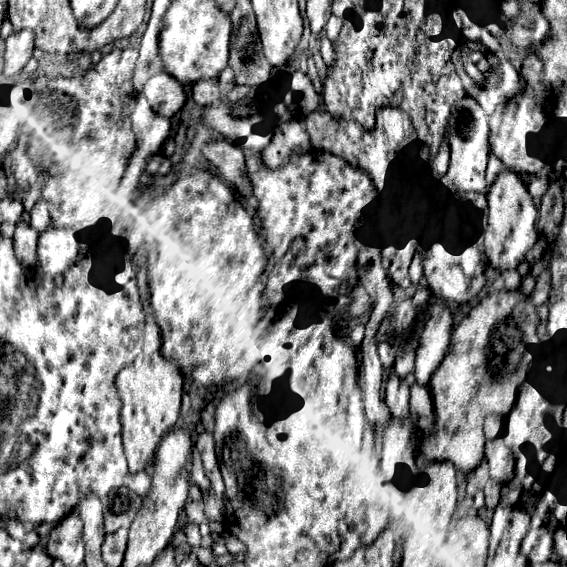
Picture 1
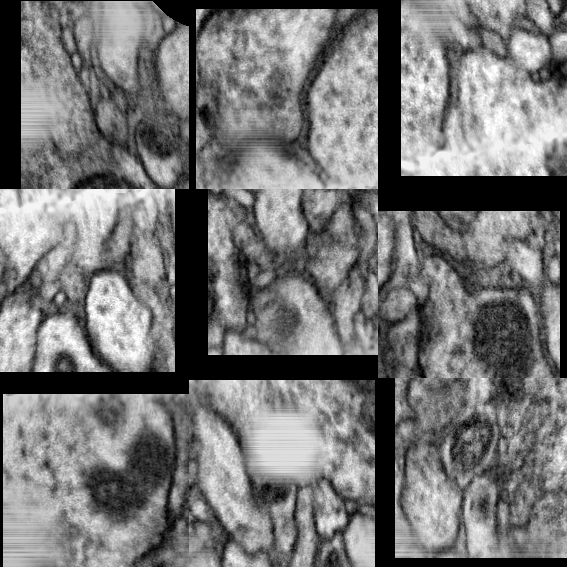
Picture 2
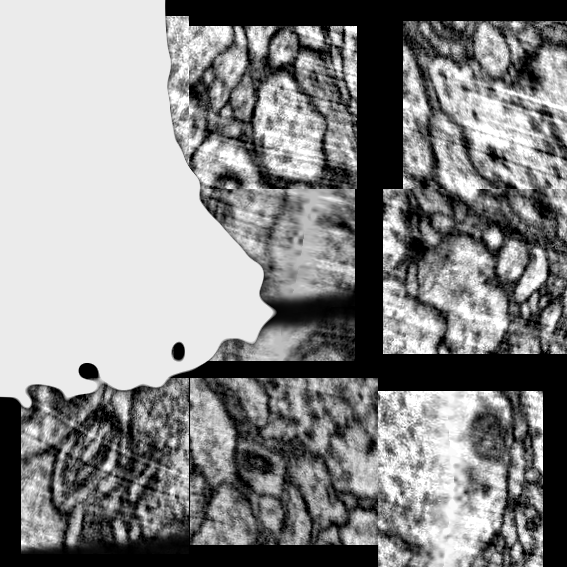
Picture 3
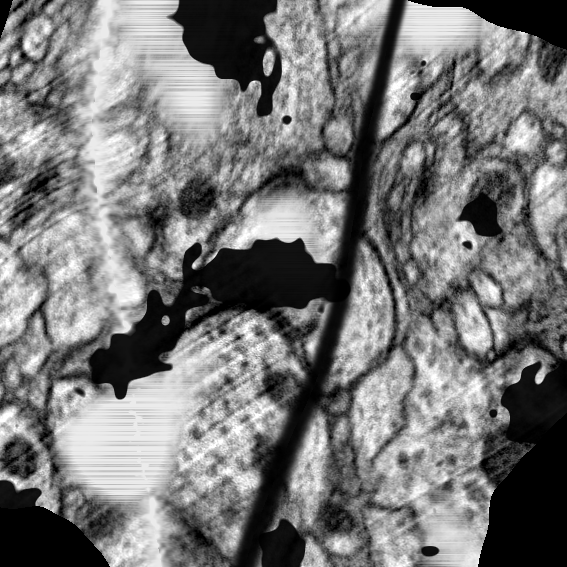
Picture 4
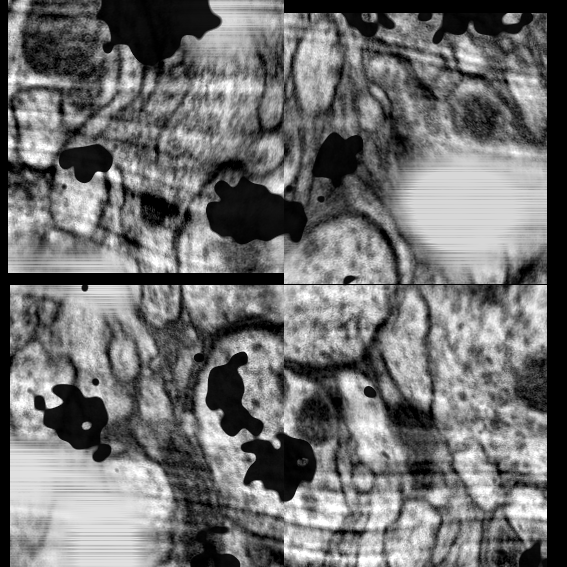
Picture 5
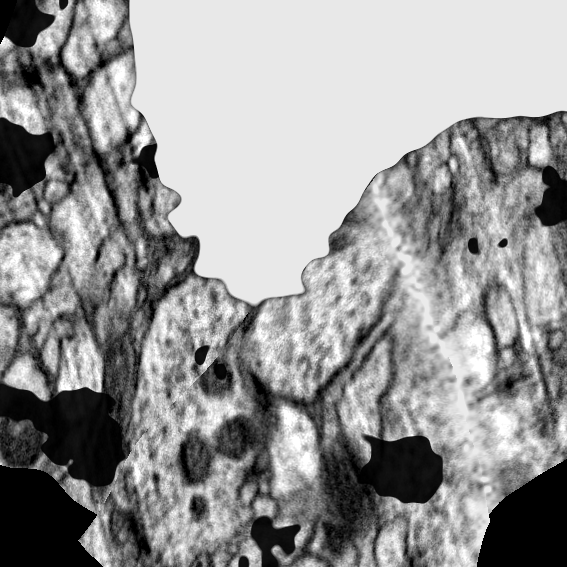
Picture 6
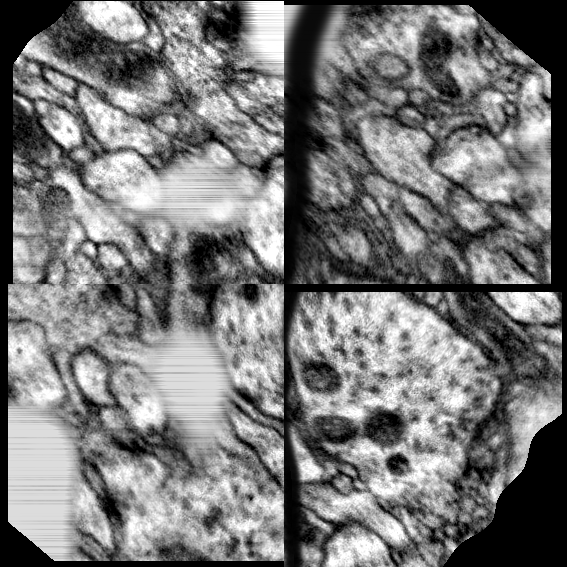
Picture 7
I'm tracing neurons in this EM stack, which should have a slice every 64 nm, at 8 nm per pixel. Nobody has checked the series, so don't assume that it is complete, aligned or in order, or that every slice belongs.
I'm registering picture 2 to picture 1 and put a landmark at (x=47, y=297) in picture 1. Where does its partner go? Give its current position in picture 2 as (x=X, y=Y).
(x=548, y=89)

